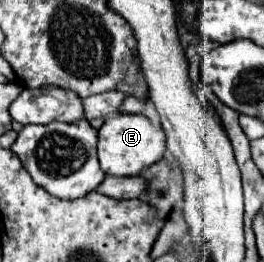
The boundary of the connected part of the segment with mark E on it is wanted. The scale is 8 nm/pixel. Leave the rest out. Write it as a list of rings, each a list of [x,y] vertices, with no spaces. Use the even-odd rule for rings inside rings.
[[[114,114],[104,120],[98,132],[98,160],[108,176],[134,176],[158,162],[166,152],[166,134],[162,126],[152,124],[144,114]]]

